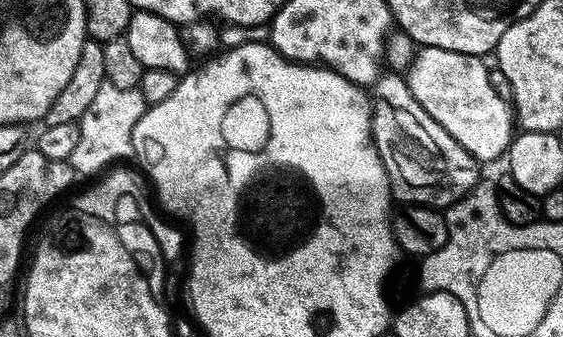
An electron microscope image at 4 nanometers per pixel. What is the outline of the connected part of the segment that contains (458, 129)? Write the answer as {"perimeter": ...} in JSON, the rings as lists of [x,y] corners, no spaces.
{"perimeter":[[[422,47],[410,72],[407,84],[410,94],[468,151],[475,161],[485,163],[505,158],[511,141],[516,136],[515,114],[511,102],[500,99],[492,87],[490,69],[480,57],[464,55],[460,51],[444,51],[444,47]]]}

